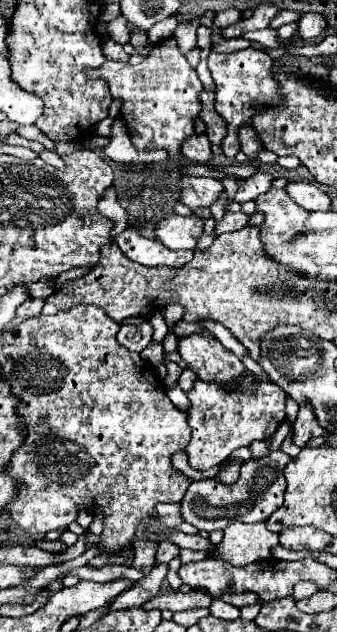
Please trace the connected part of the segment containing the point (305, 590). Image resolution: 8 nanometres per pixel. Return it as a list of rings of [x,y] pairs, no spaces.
[[[303,580],[303,582],[295,584],[295,588],[293,588],[293,598],[295,598],[295,600],[299,600],[299,598],[307,598],[307,596],[311,596],[315,590],[317,590],[317,584],[315,584],[315,582],[311,582],[311,580]]]

